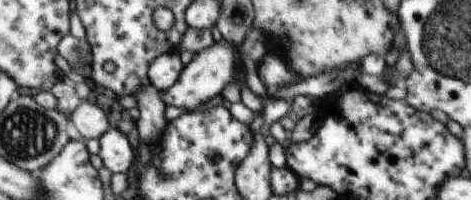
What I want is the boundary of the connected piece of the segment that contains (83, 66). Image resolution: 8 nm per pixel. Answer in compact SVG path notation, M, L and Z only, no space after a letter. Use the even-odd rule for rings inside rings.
M72 34L65 35L58 44L57 53L68 61L72 70L82 74L87 79L92 73L92 52L90 44L85 39L78 39Z

